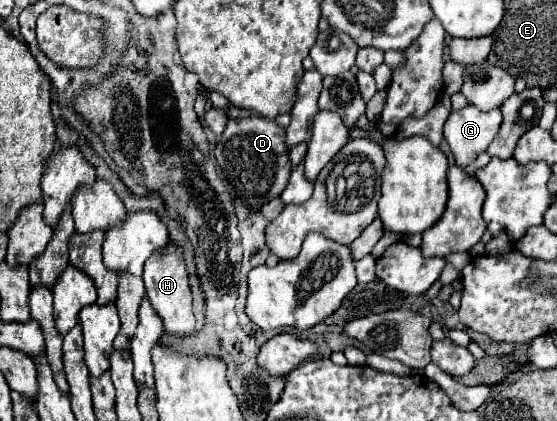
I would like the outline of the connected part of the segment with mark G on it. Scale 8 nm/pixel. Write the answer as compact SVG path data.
M467 105L453 111L445 123L445 139L451 145L455 163L467 167L483 153L501 127L501 111L481 111L475 105Z

